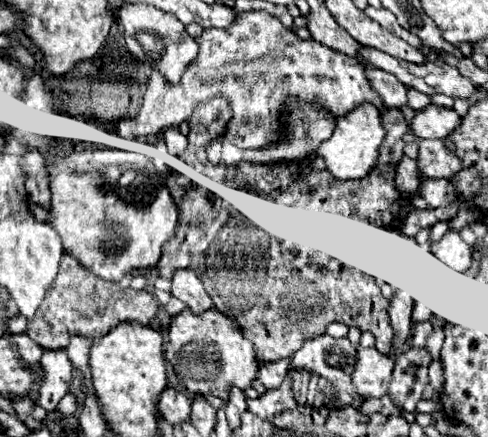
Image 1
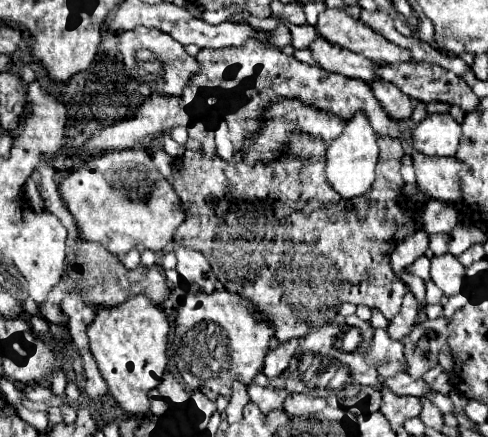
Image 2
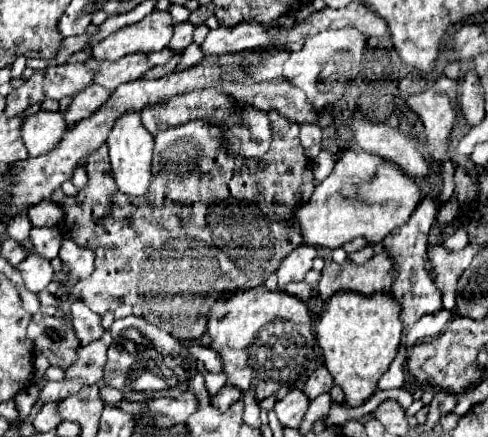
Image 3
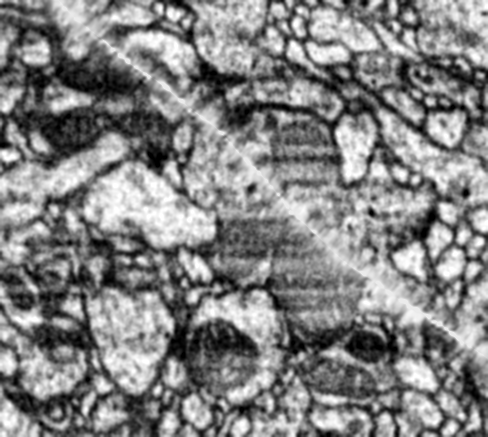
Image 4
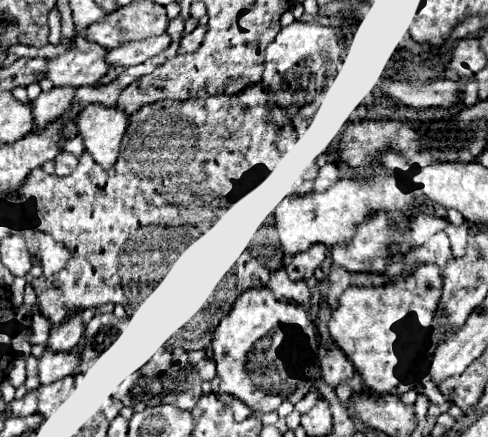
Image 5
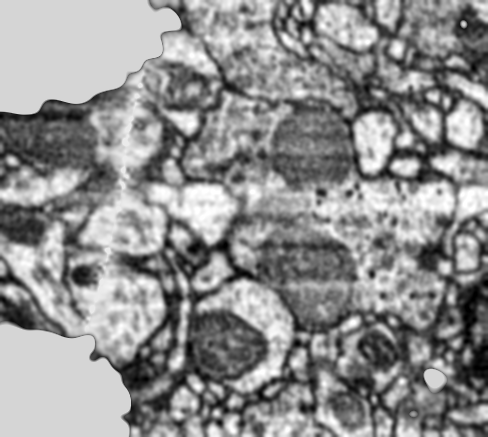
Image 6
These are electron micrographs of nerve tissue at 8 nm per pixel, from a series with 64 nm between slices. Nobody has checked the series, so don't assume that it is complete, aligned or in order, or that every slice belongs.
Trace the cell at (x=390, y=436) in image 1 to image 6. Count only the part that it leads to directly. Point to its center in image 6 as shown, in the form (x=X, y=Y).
(x=429, y=400)

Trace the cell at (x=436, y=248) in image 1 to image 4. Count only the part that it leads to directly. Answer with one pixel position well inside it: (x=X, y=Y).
(x=451, y=265)

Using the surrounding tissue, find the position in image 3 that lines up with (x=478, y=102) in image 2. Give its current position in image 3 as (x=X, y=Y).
(x=9, y=102)

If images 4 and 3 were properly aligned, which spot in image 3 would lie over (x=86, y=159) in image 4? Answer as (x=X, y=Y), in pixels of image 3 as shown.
(x=407, y=154)

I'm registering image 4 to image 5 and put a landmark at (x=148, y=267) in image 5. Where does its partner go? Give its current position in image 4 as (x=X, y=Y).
(x=327, y=284)

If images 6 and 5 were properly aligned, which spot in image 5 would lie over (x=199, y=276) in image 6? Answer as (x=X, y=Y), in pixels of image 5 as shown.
(x=297, y=287)

